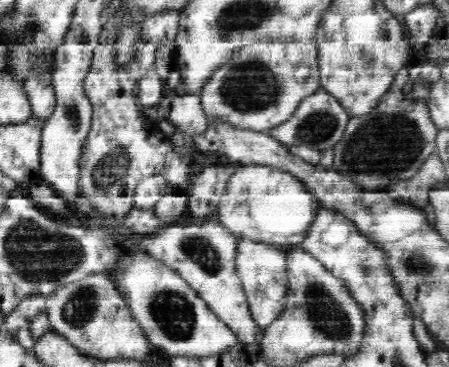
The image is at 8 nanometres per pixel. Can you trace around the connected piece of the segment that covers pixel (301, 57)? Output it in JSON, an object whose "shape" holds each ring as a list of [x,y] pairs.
{"shape":[[[261,40],[261,42],[238,49],[227,63],[222,64],[212,73],[199,95],[210,124],[212,120],[221,120],[233,128],[263,132],[279,127],[281,123],[291,118],[296,108],[300,106],[300,102],[319,88],[320,68],[318,67],[317,44],[295,42],[295,46],[290,46],[289,42],[283,42],[283,40],[271,40],[271,42]]]}

